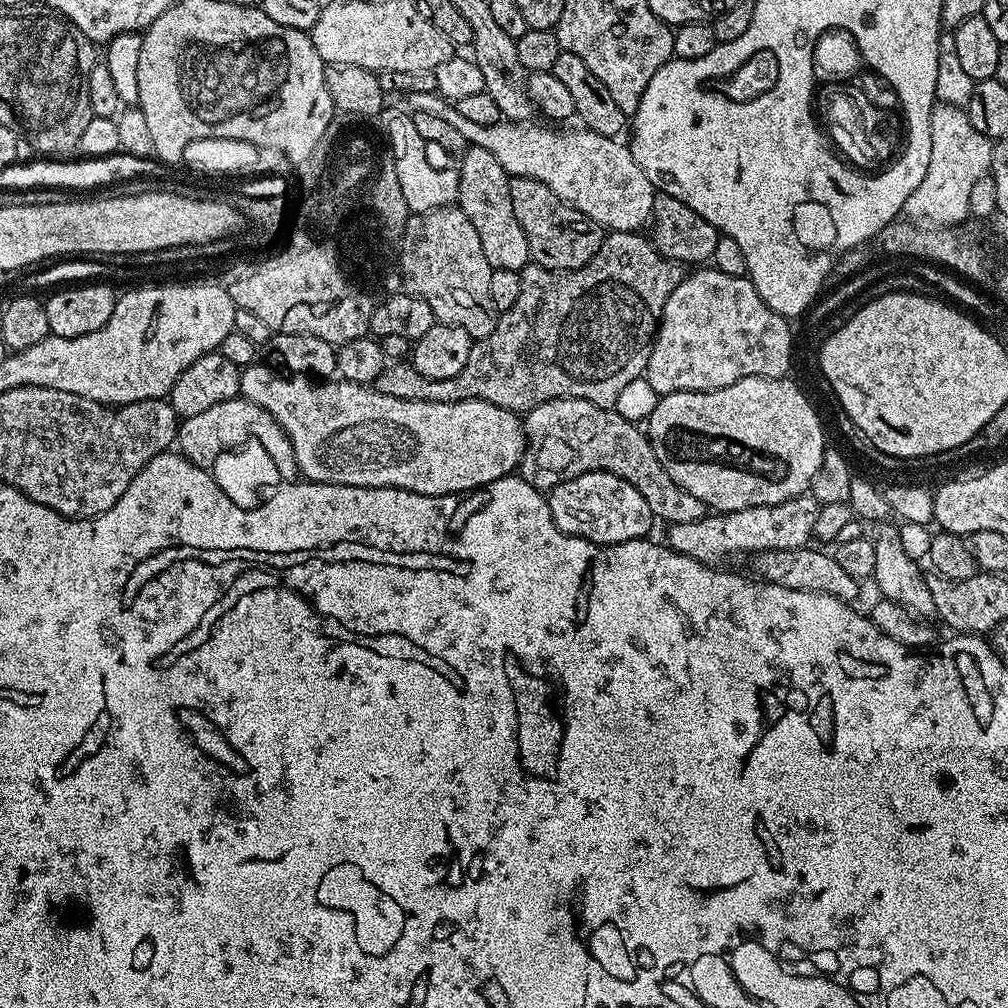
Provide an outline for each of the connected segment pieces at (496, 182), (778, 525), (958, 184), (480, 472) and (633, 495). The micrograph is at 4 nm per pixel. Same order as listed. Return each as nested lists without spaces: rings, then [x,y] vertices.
[[[468,146],[459,160],[460,181],[456,190],[456,200],[466,218],[470,218],[470,226],[474,226],[475,232],[478,233],[478,239],[482,242],[482,254],[486,254],[486,262],[490,262],[492,269],[519,272],[528,265],[530,257],[526,234],[522,234],[522,226],[518,226],[516,208],[512,204],[508,172],[502,170],[502,162],[498,162],[498,158],[490,154],[490,150]]]
[[[805,494],[780,504],[754,506],[727,514],[705,514],[701,520],[671,525],[667,529],[666,543],[675,552],[713,566],[727,565],[727,560],[739,552],[755,554],[767,548],[803,548],[813,539],[814,521],[818,519],[820,506],[820,501]]]
[[[937,103],[926,131],[930,134],[930,166],[926,166],[923,178],[909,192],[903,215],[909,221],[938,228],[960,226],[970,216],[968,207],[974,182],[990,172],[993,141],[978,134],[970,124],[967,111],[954,104]]]
[[[253,362],[241,371],[240,396],[261,404],[284,427],[294,450],[296,471],[305,481],[367,488],[401,488],[427,496],[455,496],[472,492],[475,488],[484,488],[498,478],[513,475],[520,467],[525,448],[521,417],[502,406],[496,406],[494,402],[422,402],[390,398],[390,394],[377,392],[372,386],[313,382],[288,374],[272,376],[273,369],[265,364]]]
[[[583,472],[554,485],[547,497],[550,514],[562,531],[571,536],[586,538],[597,546],[643,540],[651,533],[648,531],[654,525],[650,506],[646,506],[646,498],[642,498],[642,494],[638,494],[638,490],[634,490],[634,486],[630,486],[630,482],[618,474]]]

